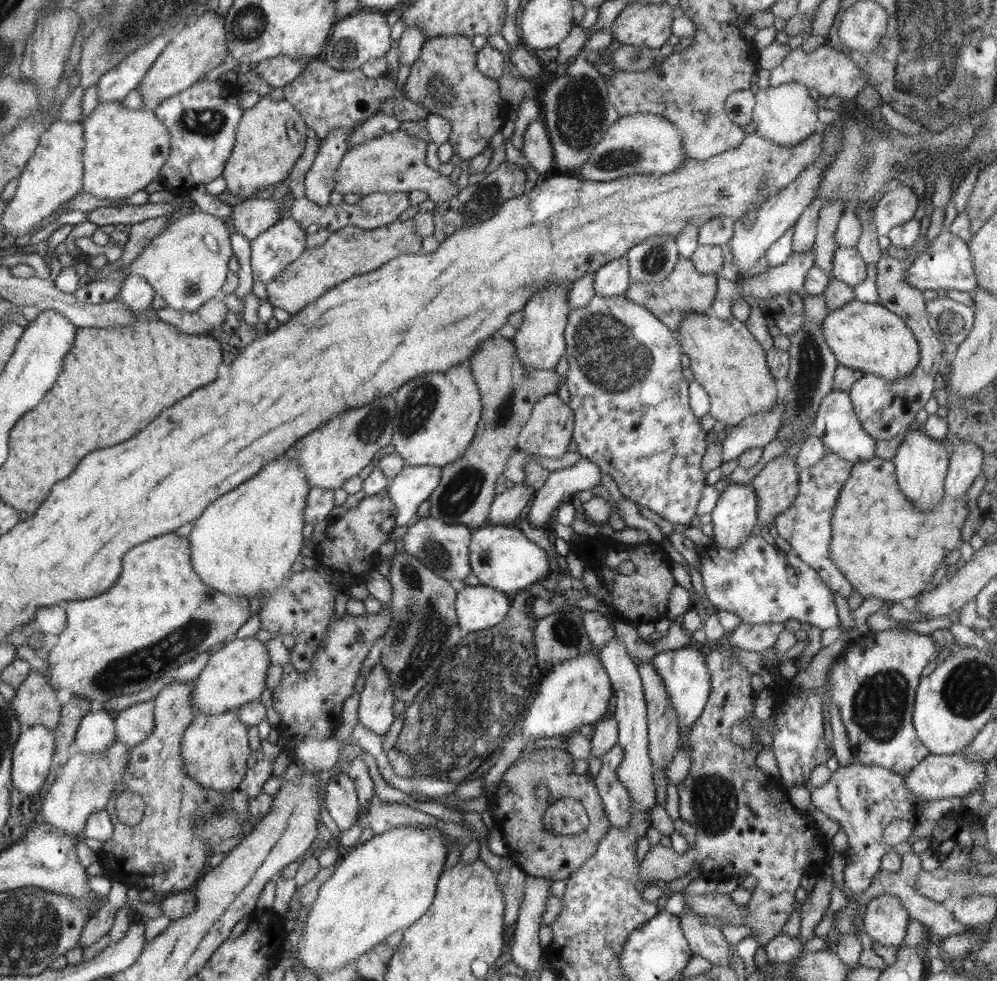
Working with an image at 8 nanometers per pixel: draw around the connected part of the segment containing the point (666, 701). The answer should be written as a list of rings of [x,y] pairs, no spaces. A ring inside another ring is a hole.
[[[652,661],[641,662],[638,666],[638,672],[643,684],[643,695],[647,704],[647,731],[648,731],[648,754],[656,770],[667,770],[668,765],[675,757],[677,747],[681,742],[679,734],[679,720],[676,710],[672,706],[672,701],[659,673],[654,668]]]

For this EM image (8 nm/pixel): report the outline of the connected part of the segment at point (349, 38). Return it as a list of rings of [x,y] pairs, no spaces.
[[[360,9],[348,17],[338,20],[321,48],[319,57],[336,70],[359,69],[365,62],[373,58],[384,57],[390,50],[390,31],[386,15],[383,12]]]

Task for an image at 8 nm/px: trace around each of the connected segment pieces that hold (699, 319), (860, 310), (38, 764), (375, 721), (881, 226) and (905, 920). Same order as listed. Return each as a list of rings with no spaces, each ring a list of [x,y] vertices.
[[[688,311],[682,317],[676,334],[681,352],[690,358],[689,367],[694,373],[695,381],[708,393],[711,406],[709,413],[716,420],[724,422],[726,426],[738,426],[738,423],[747,416],[769,411],[775,407],[778,392],[776,391],[776,380],[767,365],[766,353],[741,320],[734,317],[722,320],[716,316]]]
[[[852,299],[845,305],[829,310],[821,324],[827,346],[842,366],[896,380],[910,374],[919,365],[919,344],[906,323],[879,303]]]
[[[41,724],[24,726],[13,748],[13,789],[18,789],[22,796],[36,794],[48,776],[54,753],[54,731]]]
[[[378,662],[365,678],[363,690],[357,693],[359,721],[383,738],[394,719],[392,706],[395,696],[391,686],[385,666]]]
[[[897,183],[892,185],[873,209],[877,234],[887,236],[894,226],[914,219],[918,205],[919,200],[912,187]]]
[[[893,894],[871,898],[864,906],[863,929],[873,942],[898,948],[906,938],[910,919],[900,899]]]

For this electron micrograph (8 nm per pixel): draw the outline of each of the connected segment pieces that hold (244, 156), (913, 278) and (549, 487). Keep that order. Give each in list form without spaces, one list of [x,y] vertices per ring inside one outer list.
[[[260,97],[256,105],[243,111],[236,129],[235,145],[221,174],[227,184],[226,192],[248,198],[267,186],[284,181],[304,152],[306,128],[302,116],[286,99]]]
[[[944,230],[938,234],[929,246],[922,251],[918,258],[907,270],[906,280],[918,290],[960,290],[960,292],[973,292],[979,285],[973,269],[973,260],[970,249],[958,236]]]
[[[581,459],[570,468],[554,471],[545,480],[544,486],[534,492],[528,514],[530,524],[534,528],[542,528],[549,522],[553,511],[567,502],[570,496],[600,485],[602,475],[600,467],[588,459]]]

